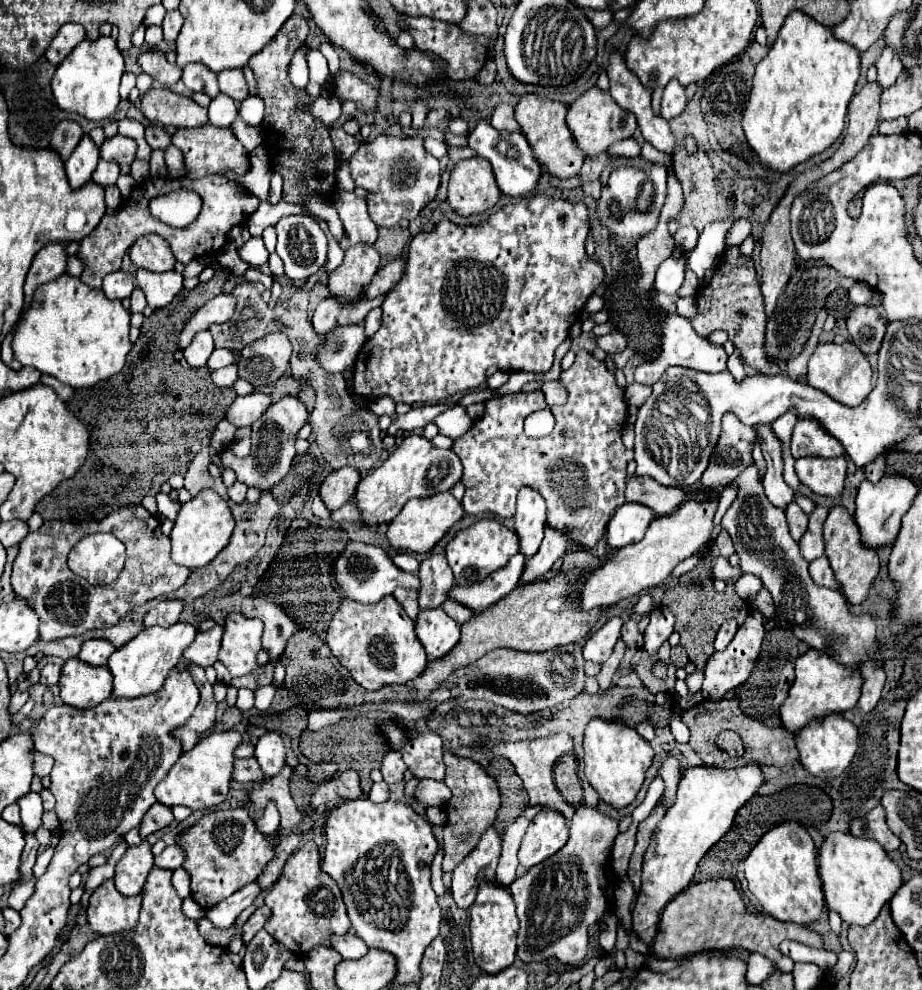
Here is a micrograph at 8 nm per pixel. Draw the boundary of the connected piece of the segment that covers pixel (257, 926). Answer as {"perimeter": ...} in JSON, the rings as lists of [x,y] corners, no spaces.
{"perimeter":[[[259,907],[251,917],[249,917],[249,921],[245,923],[245,927],[243,927],[243,941],[247,943],[257,931],[261,931],[263,929],[263,925],[267,923],[267,919],[271,917],[271,911],[269,911],[269,907]]]}

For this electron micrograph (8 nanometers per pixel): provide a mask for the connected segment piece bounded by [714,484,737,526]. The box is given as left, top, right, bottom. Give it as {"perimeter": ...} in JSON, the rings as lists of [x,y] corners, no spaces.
{"perimeter":[[[728,484],[721,492],[721,501],[717,507],[717,513],[715,514],[714,525],[720,526],[723,515],[730,507],[731,503],[737,496],[737,487]]]}

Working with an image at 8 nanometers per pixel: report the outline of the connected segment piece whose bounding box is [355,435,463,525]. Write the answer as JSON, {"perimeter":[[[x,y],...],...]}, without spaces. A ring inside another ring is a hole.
{"perimeter":[[[409,435],[377,469],[373,469],[373,473],[361,479],[355,499],[367,525],[389,523],[411,497],[429,497],[433,493],[449,491],[461,477],[461,459],[451,449],[437,449],[423,435]]]}

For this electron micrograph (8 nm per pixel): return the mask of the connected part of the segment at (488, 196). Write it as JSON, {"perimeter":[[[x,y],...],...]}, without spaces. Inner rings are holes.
{"perimeter":[[[481,157],[457,161],[451,171],[447,197],[451,207],[463,217],[495,207],[501,191],[493,179],[493,167],[489,167],[489,161]]]}

